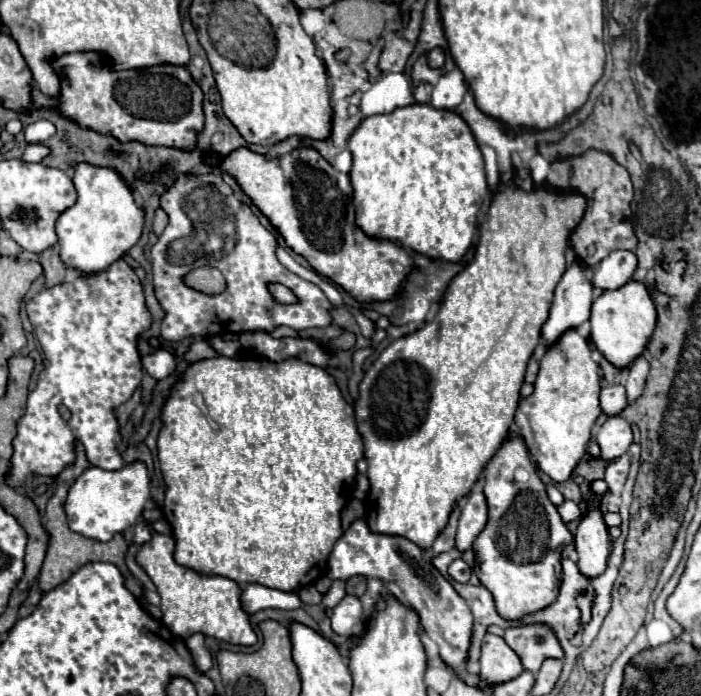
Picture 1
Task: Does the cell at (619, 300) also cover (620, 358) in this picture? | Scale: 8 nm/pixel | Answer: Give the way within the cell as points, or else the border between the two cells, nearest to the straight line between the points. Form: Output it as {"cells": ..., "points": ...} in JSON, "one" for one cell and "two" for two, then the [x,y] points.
{"cells":"one","points":[[623,329]]}

